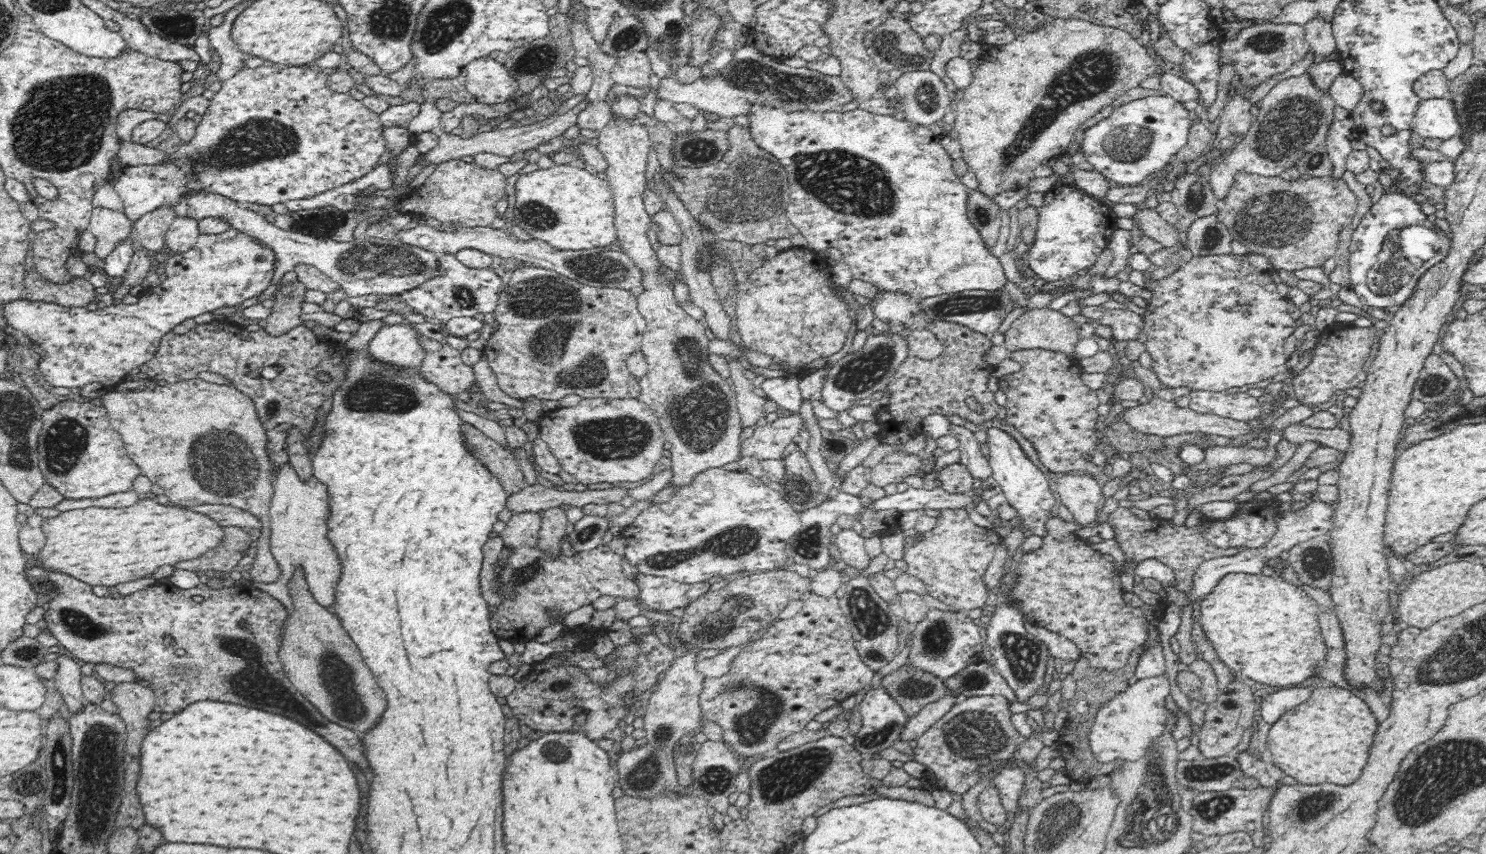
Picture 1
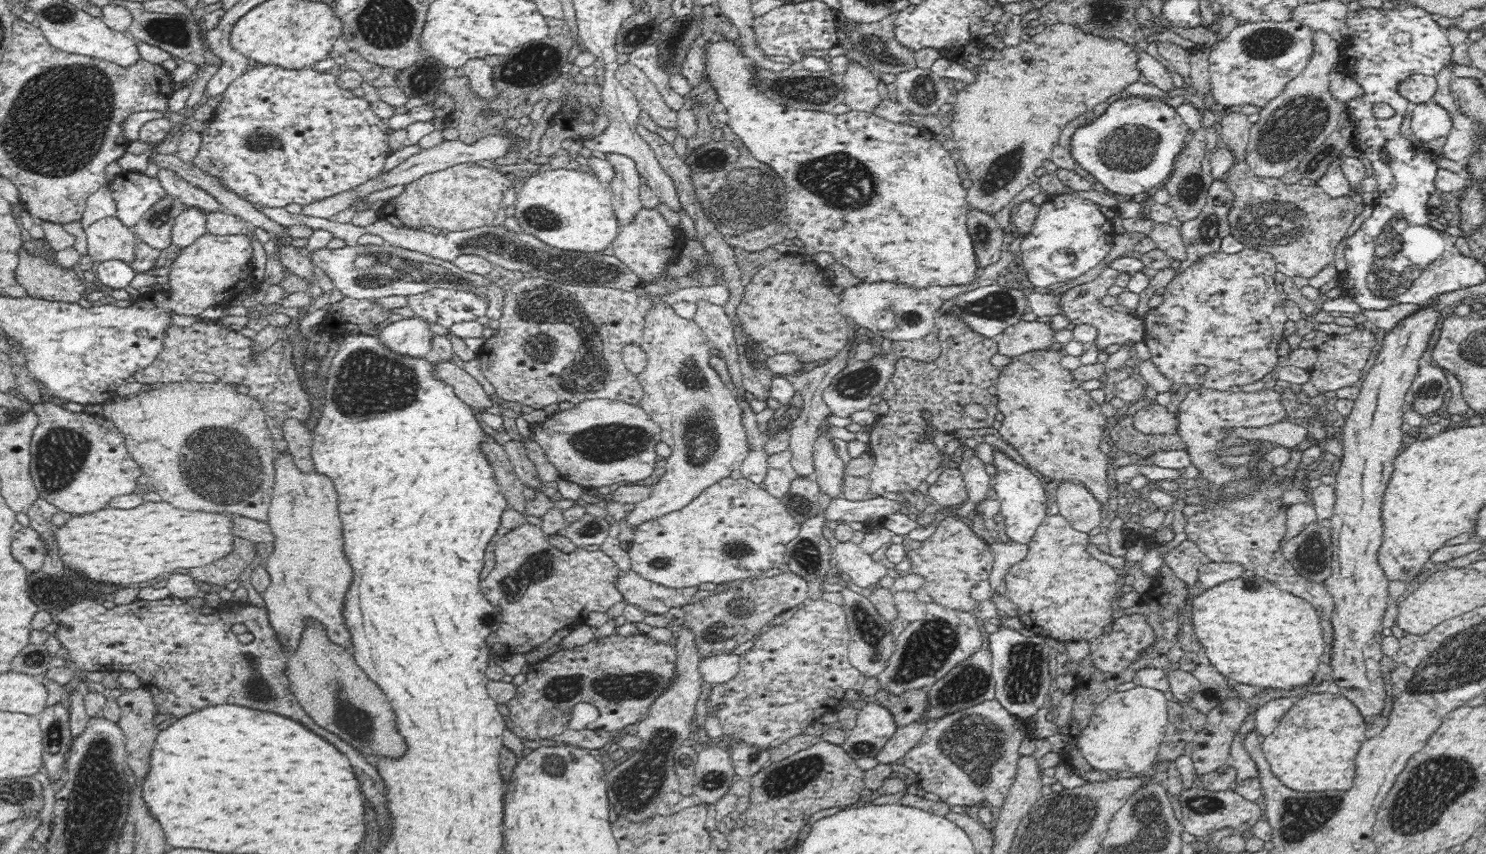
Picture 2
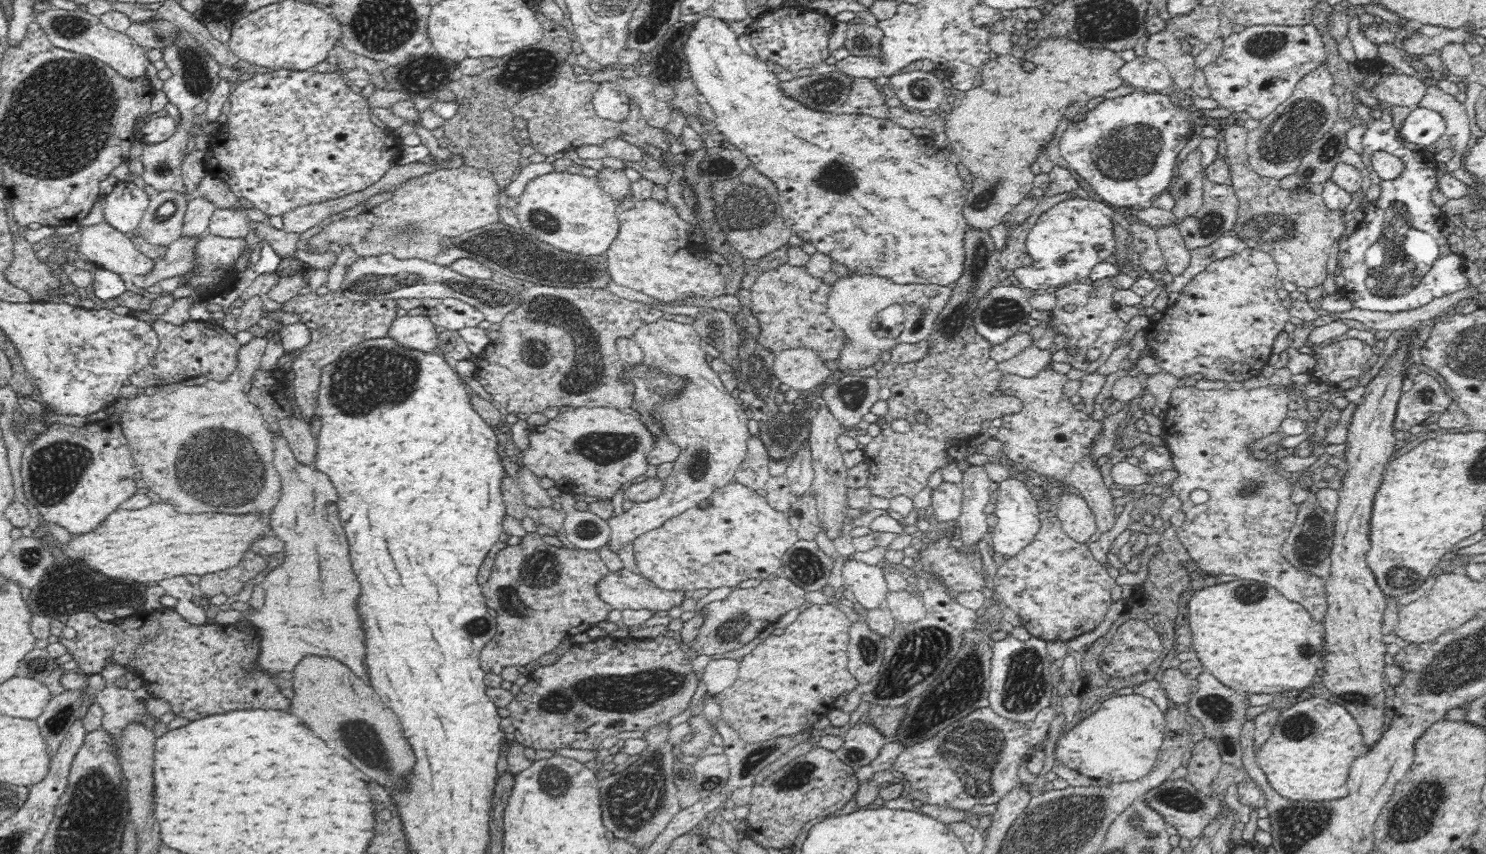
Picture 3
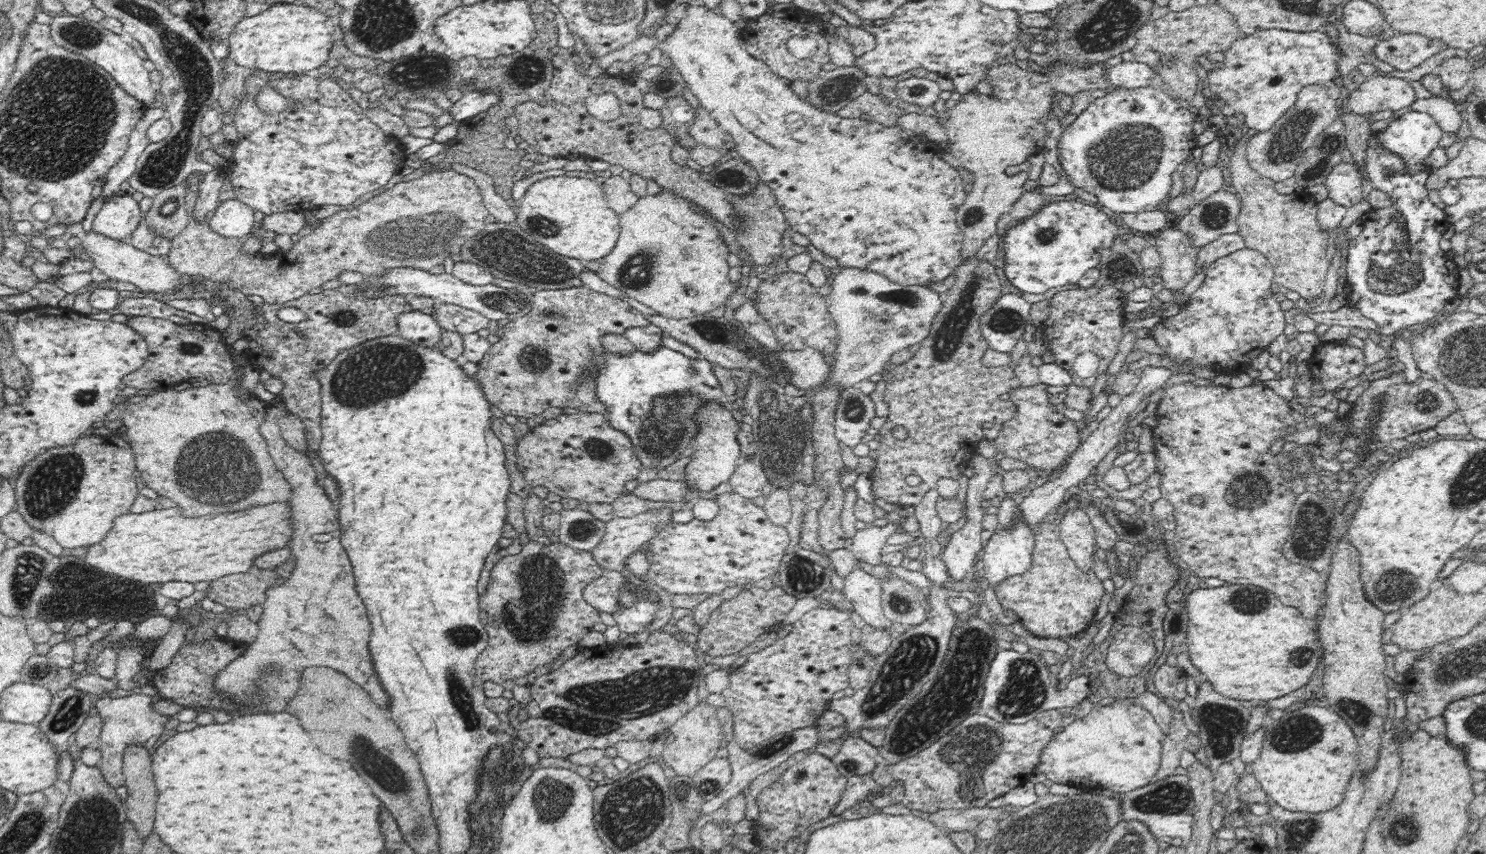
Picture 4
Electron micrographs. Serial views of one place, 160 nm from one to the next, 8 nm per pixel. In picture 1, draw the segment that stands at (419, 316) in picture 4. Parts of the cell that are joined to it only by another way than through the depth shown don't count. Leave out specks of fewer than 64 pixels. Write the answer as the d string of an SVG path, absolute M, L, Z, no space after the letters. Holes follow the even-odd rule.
M386 324L376 333L369 342L369 352L374 359L386 364L396 365L402 368L418 369L426 356L424 347L420 345L420 333L412 324Z

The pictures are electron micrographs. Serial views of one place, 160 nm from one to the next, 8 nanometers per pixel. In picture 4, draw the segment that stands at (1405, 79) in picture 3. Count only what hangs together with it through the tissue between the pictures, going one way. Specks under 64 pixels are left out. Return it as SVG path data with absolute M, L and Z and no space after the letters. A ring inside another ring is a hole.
M1380 74L1367 78L1346 95L1347 97L1341 101L1339 115L1368 115L1384 110L1395 111L1410 106L1416 100L1409 81Z

